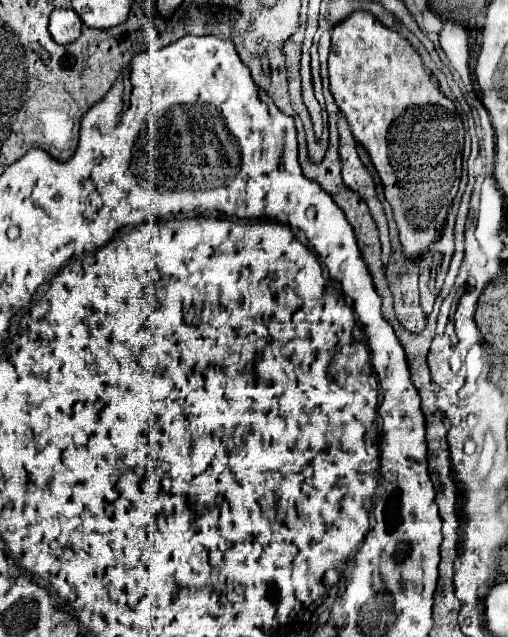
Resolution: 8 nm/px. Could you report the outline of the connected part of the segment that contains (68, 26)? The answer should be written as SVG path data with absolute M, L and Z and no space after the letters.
M55 8L51 12L51 20L49 20L49 32L51 38L57 44L71 44L79 38L81 34L81 18L73 12L73 10L65 10L65 8Z

